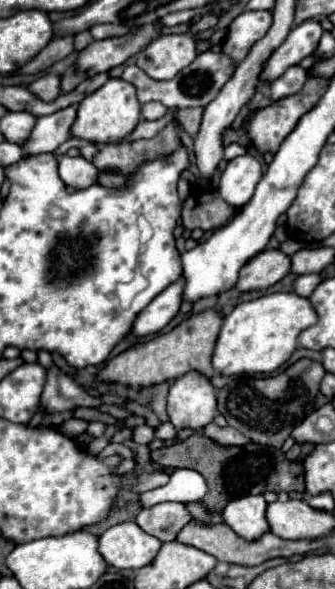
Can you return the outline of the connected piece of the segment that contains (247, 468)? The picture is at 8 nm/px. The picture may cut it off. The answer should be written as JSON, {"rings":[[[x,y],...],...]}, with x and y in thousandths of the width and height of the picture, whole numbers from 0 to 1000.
{"rings":[[[576,737],[546,750],[522,750],[516,757],[475,761],[451,767],[451,781],[493,791],[493,795],[570,795],[594,801],[618,818],[618,842],[600,849],[600,856],[642,873],[666,869],[666,859],[701,846],[725,846],[737,839],[791,839],[797,835],[797,812],[821,798],[827,767],[815,761],[791,761],[773,754],[737,754],[719,761],[666,761],[642,750],[630,750],[612,740]]]}

